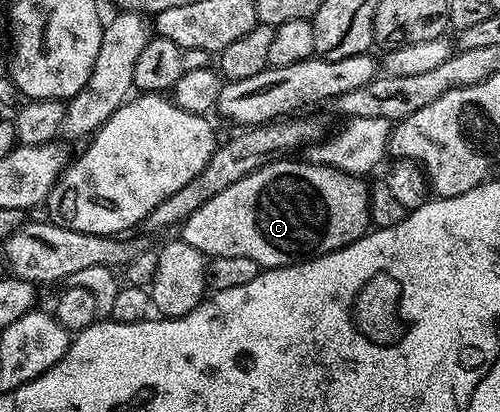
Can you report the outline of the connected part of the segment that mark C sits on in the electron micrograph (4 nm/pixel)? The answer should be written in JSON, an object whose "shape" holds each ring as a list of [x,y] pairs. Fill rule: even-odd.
{"shape":[[[272,160],[257,172],[237,180],[237,184],[229,184],[229,188],[225,188],[225,192],[217,192],[217,196],[213,196],[213,200],[205,200],[205,204],[201,204],[201,208],[197,208],[197,212],[193,212],[193,216],[189,216],[181,224],[181,231],[183,230],[183,234],[181,234],[182,241],[193,244],[195,248],[211,258],[249,256],[249,260],[253,260],[261,268],[274,268],[276,266],[293,266],[296,265],[297,260],[318,258],[320,254],[332,254],[335,250],[353,244],[358,238],[368,233],[371,226],[371,213],[369,212],[371,195],[368,183],[363,183],[366,181],[362,177],[346,174],[343,170],[338,170],[332,166],[321,166],[317,162],[308,162],[306,160],[300,160],[300,162],[287,161],[291,160]]]}

